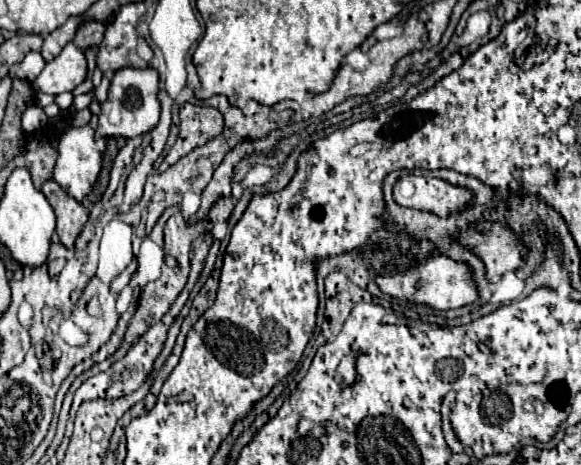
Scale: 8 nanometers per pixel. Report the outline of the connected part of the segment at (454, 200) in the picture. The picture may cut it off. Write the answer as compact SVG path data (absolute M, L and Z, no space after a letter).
M414 174L402 176L394 184L392 194L400 206L428 210L438 216L448 216L472 204L472 196L466 188L452 186L438 178L424 178Z

